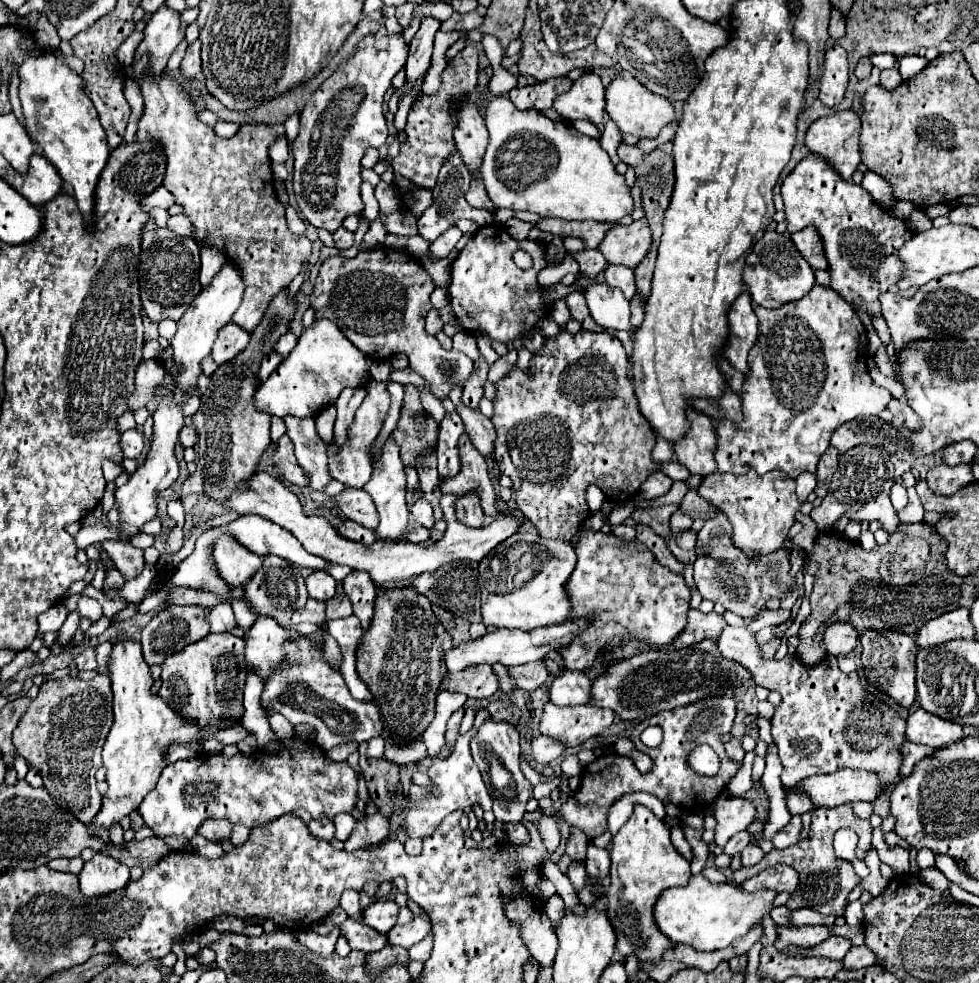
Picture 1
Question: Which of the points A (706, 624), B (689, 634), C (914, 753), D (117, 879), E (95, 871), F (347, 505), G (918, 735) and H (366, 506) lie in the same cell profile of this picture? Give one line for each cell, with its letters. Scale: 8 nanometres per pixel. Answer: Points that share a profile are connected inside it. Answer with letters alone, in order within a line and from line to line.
A B
C
D E
F H
G

